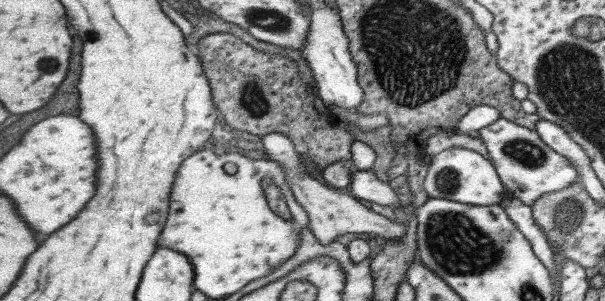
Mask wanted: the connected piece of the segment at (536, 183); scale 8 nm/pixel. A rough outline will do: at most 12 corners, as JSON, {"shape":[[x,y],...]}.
{"shape":[[501,116],[478,135],[506,185],[531,207],[583,181],[536,130]]}

